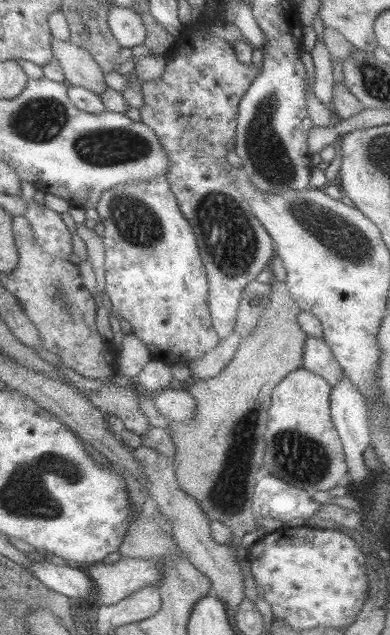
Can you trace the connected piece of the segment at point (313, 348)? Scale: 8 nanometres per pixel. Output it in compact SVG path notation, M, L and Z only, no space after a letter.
M307 336L302 355L302 367L316 373L334 386L343 375L342 367L330 345L320 337Z

